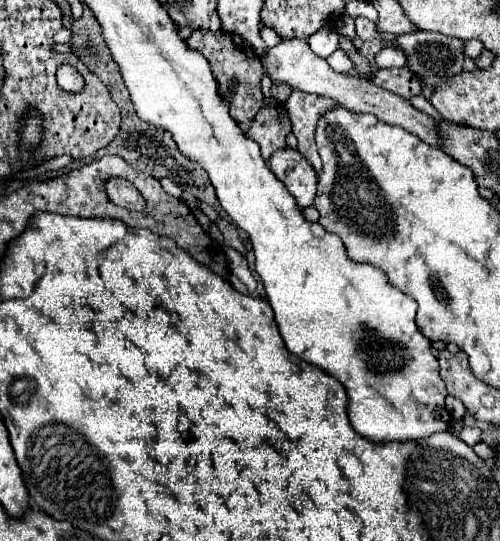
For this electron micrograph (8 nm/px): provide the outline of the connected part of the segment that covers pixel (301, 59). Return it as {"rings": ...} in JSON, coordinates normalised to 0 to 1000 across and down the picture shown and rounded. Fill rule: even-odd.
{"rings":[[[596,70],[560,74],[548,89],[536,89],[536,96],[516,100],[516,107],[520,107],[524,122],[528,122],[528,137],[536,144],[544,144],[548,155],[564,152],[564,155],[576,155],[588,166],[604,166],[604,170],[620,170],[620,174],[636,174],[636,177],[656,177],[656,181],[672,185],[676,192],[692,196],[696,203],[708,203],[708,207],[740,207],[756,222],[772,226],[772,229],[784,229],[784,233],[800,233],[800,237],[832,248],[848,262],[856,262],[864,270],[876,270],[872,229],[868,229],[868,222],[860,214],[852,214],[840,203],[832,203],[812,181],[800,181],[792,174],[780,174],[776,166],[748,159],[732,144],[668,133],[656,122],[656,115],[648,107],[640,107],[636,100],[628,100],[620,92],[616,78],[608,78],[608,74],[596,74]]]}

